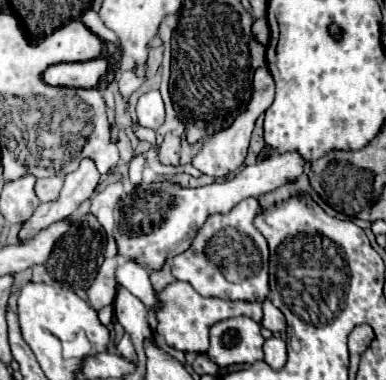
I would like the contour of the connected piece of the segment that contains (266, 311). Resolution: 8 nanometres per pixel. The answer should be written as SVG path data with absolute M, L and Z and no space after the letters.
M269 299L263 301L263 321L261 321L261 325L265 329L273 331L275 335L285 331L285 317L283 317L283 313Z

